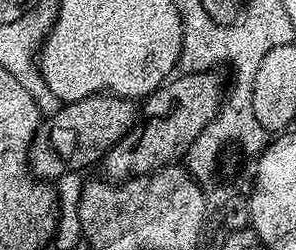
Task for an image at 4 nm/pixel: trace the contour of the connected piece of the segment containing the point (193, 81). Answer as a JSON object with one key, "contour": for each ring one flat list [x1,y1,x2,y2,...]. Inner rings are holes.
{"contour":[[213,72,182,73,181,78,177,78,178,76,170,77,165,85,144,99,140,103,139,113,136,115,133,127,106,152,103,159,104,177,120,184,127,178,138,178,140,174,154,174,156,170,161,170,165,166,172,166,178,160,184,159,191,148,191,144,195,144,199,132,203,132,203,128,207,128,209,121,217,117,217,111,221,109,223,86,221,90,221,82,215,75,216,73]]}

